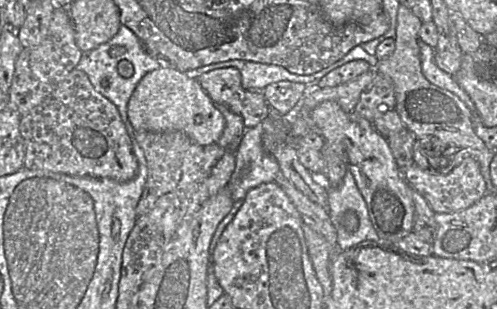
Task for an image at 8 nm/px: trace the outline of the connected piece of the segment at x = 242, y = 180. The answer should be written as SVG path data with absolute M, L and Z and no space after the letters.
M260 124L245 128L240 137L234 151L235 169L226 186L233 201L243 200L249 190L278 178L279 164L264 147L263 132Z

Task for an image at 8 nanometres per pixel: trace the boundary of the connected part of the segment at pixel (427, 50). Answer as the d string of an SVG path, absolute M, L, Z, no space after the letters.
M419 40L421 70L425 78L433 85L455 94L469 109L470 114L478 114L469 95L458 84L454 76L441 70L434 61L433 47Z

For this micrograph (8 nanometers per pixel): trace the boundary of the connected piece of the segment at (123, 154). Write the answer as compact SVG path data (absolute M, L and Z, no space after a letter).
M76 67L39 105L22 116L19 130L25 144L23 168L73 176L111 178L119 182L129 181L137 173L137 159L117 107L96 91L87 74Z

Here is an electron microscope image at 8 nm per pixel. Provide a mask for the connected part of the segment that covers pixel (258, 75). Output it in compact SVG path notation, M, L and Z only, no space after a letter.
M239 59L204 65L187 73L196 78L216 68L227 67L240 71L241 86L248 91L262 91L269 84L283 80L300 83L299 77L305 76L291 73L282 66Z

